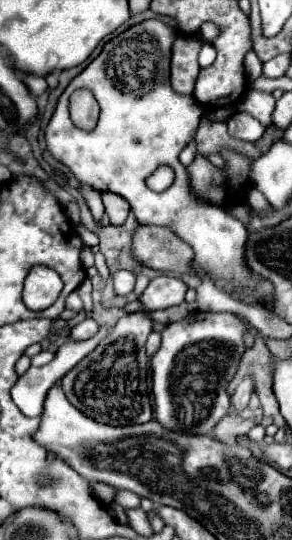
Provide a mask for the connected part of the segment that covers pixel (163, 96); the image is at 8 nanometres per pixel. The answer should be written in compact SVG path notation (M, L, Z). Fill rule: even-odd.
M149 19L111 39L99 57L93 59L59 97L45 129L47 149L75 175L79 185L125 197L141 225L169 227L179 239L191 245L195 263L205 269L225 293L237 295L245 289L245 303L265 305L265 295L271 297L273 287L269 281L257 281L245 265L245 225L235 219L227 207L197 197L191 189L187 167L179 161L181 139L195 137L203 105L197 105L195 97L181 97L171 89L169 63L175 37L177 31L171 25ZM79 87L91 89L101 107L93 131L83 131L69 119L69 95ZM161 165L169 165L175 171L175 181L167 191L155 193L147 187L145 179Z

